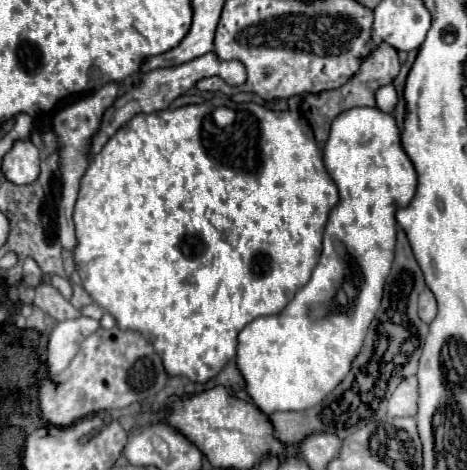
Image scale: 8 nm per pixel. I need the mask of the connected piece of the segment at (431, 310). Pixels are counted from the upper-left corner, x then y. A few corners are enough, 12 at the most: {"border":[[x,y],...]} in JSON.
{"border":[[429,289],[419,295],[419,317],[431,323],[437,301]]}

